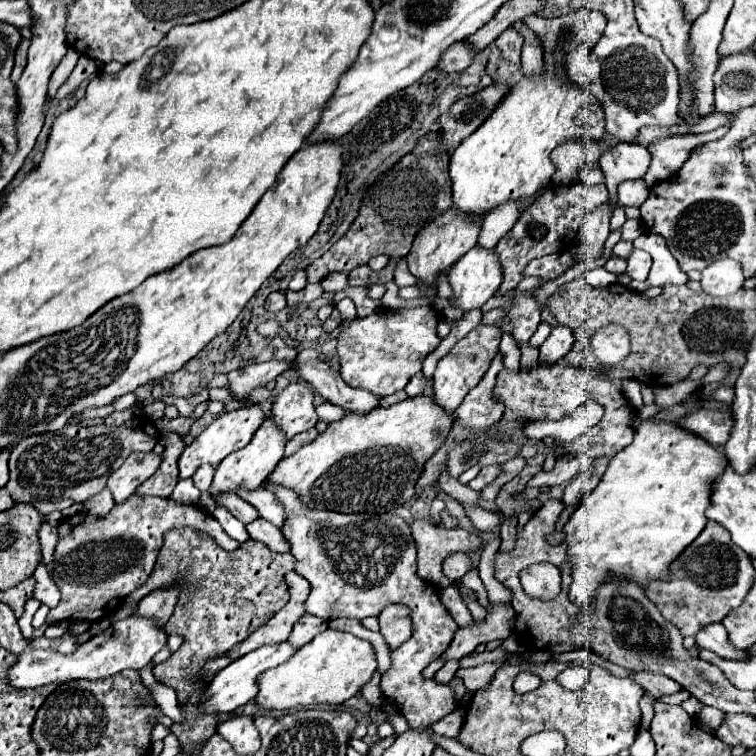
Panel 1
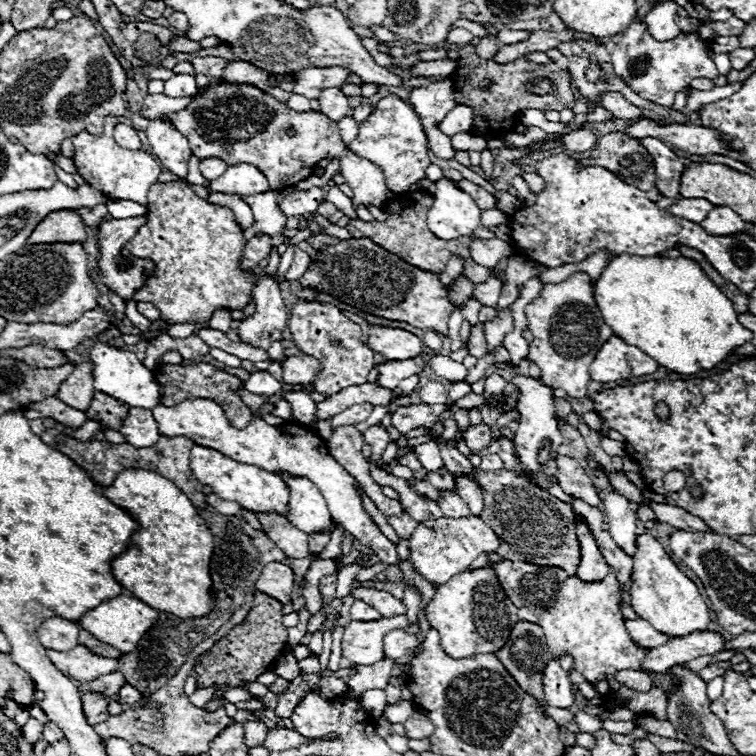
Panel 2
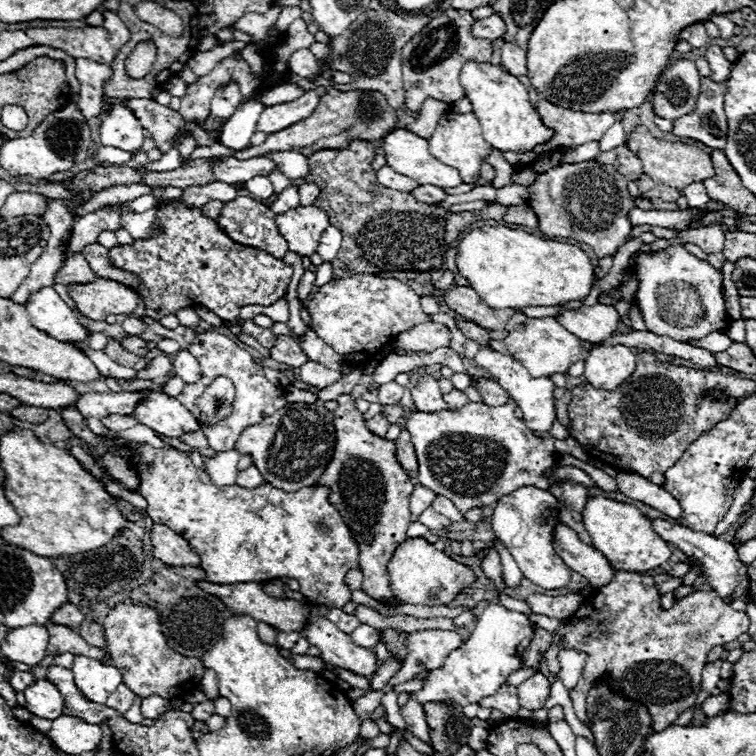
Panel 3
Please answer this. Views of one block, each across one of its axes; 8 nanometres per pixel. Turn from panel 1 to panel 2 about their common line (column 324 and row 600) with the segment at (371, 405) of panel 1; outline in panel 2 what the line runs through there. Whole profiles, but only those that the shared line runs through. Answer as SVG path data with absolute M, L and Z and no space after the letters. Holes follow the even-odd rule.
M356 586L352 594L354 594L356 600L362 600L362 602L370 604L372 608L376 608L384 618L400 616L400 614L406 612L406 606L404 606L398 598L394 598L392 594L388 594L388 592L374 590L374 588L362 588L362 586Z

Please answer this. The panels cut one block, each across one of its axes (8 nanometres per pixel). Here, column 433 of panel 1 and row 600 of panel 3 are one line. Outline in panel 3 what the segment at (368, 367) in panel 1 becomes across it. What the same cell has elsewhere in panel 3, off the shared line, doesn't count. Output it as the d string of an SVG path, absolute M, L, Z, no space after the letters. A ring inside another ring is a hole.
M138 444L138 454L134 456L134 462L138 462L138 472L140 472L140 478L142 478L142 484L140 484L140 494L148 500L148 510L146 514L156 522L156 524L164 524L168 528L172 528L174 532L178 532L180 536L186 536L186 540L190 540L190 546L202 556L202 570L206 572L206 578L214 584L236 584L236 582L242 582L242 580L254 580L254 582L266 582L266 580L278 580L278 578L294 578L300 582L300 592L304 594L304 598L310 602L310 604L316 604L316 606L326 606L326 608L344 608L350 600L352 600L352 590L346 586L344 578L348 574L348 570L352 568L358 568L360 562L358 562L358 556L360 556L360 548L348 528L348 524L344 522L344 518L340 516L340 512L330 504L330 488L328 486L310 486L310 488L302 488L298 492L282 492L278 488L274 488L272 484L264 482L262 486L258 488L242 488L242 486L216 486L212 484L210 476L202 470L198 470L190 458L182 452L178 452L176 448L174 450L156 450L148 444Z

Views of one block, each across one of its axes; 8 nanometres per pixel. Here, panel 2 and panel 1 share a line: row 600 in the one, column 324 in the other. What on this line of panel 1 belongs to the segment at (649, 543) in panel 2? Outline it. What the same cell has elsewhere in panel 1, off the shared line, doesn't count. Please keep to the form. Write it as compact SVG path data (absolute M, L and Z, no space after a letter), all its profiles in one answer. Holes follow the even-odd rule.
M328 628L322 634L318 634L312 642L298 648L296 654L292 654L292 658L288 658L284 664L262 672L258 676L258 694L254 702L264 710L292 710L312 704L344 704L370 680L374 670L376 670L376 654L370 642L360 640L348 632Z

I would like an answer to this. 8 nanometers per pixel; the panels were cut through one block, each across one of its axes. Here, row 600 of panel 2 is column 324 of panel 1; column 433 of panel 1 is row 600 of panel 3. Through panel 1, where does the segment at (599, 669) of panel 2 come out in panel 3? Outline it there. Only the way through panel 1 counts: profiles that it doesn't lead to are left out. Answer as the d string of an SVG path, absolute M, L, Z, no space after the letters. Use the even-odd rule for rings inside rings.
M616 572L608 586L588 596L568 624L554 634L538 628L534 640L522 652L524 668L540 670L540 658L550 644L562 640L564 648L586 652L588 660L574 690L569 692L574 712L582 724L592 726L586 714L586 696L592 686L606 680L614 692L622 692L628 700L644 704L652 718L652 730L666 730L684 710L692 708L700 690L700 672L706 666L706 654L714 646L724 646L748 632L746 612L732 610L714 590L696 590L678 600L676 606L664 610L652 576L634 576L632 572Z

